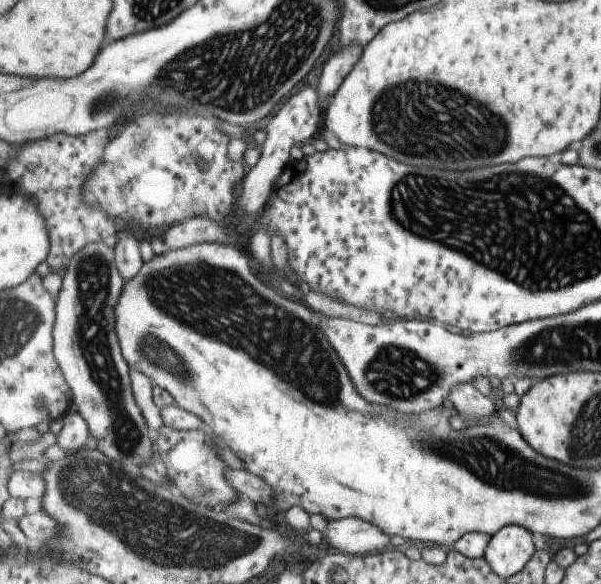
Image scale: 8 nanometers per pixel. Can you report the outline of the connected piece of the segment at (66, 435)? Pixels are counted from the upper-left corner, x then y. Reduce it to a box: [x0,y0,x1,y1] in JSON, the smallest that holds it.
[56,411,91,454]

